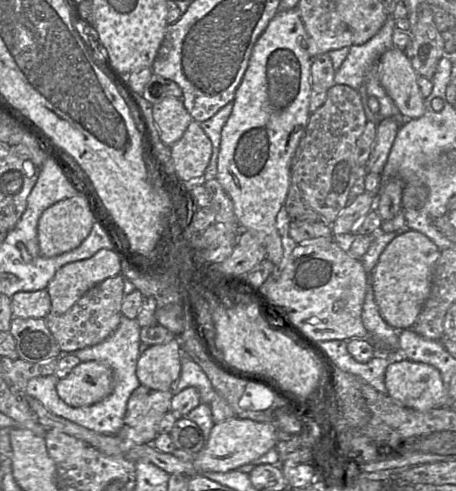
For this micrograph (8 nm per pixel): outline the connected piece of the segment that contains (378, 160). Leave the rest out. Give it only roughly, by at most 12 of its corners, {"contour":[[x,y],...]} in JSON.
{"contour":[[379,120],[364,172],[382,173],[400,124]]}

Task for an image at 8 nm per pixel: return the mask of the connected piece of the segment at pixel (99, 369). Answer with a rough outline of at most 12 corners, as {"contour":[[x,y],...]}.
{"contour":[[80,362],[58,379],[69,406],[90,406],[111,393],[113,371]]}

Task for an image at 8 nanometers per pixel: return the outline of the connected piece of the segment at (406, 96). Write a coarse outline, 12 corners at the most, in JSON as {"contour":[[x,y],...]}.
{"contour":[[405,51],[381,56],[379,79],[402,116],[425,113]]}

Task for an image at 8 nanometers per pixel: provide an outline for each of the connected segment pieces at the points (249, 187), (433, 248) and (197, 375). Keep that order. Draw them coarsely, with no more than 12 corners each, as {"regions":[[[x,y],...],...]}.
{"regions":[[[297,8],[253,47],[216,179],[283,267],[276,228],[311,115]],[[408,230],[372,270],[376,304],[398,331],[416,322],[440,249]],[[181,349],[181,372],[173,395],[197,388],[201,402],[216,393],[202,368]]]}

